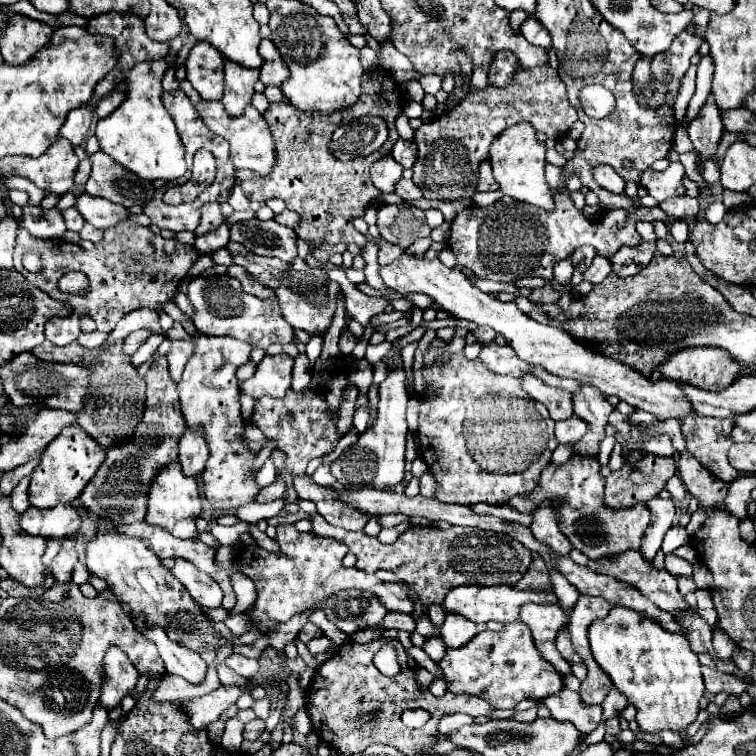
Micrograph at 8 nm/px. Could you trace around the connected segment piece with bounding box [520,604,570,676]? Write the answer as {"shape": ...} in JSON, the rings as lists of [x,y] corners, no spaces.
{"shape":[[[524,604],[520,620],[532,630],[534,644],[542,658],[546,658],[562,676],[570,674],[570,664],[562,660],[562,654],[554,646],[556,634],[566,620],[562,608],[556,604]]]}

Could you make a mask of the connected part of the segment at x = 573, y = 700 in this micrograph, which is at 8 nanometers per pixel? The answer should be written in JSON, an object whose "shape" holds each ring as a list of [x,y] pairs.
{"shape":[[[562,688],[560,692],[544,698],[544,706],[556,720],[570,720],[582,734],[590,734],[602,720],[602,706],[584,706],[578,692]]]}

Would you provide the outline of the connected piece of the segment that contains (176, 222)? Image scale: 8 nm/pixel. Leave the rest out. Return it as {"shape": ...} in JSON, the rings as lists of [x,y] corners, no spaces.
{"shape":[[[160,198],[150,200],[150,204],[144,206],[144,214],[156,224],[160,230],[188,230],[194,232],[198,222],[200,222],[200,202],[188,202],[188,204],[178,204],[178,206],[168,206]]]}

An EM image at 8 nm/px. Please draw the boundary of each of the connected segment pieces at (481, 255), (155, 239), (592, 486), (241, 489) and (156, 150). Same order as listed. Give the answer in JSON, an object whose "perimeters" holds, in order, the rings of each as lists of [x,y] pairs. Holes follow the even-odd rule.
{"perimeters":[[[[556,194],[554,204],[556,206],[552,212],[514,200],[498,202],[496,206],[488,208],[464,208],[452,222],[448,244],[458,258],[458,264],[470,268],[478,278],[494,282],[510,282],[514,278],[530,276],[542,278],[545,286],[533,290],[528,299],[533,303],[555,304],[561,294],[552,289],[550,282],[554,278],[554,265],[560,258],[570,256],[578,246],[584,244],[594,246],[598,254],[610,258],[620,246],[640,242],[640,234],[636,232],[634,224],[638,218],[646,218],[642,206],[634,210],[634,216],[626,216],[626,212],[606,212],[606,224],[596,224],[574,208],[568,194]]],[[[122,220],[122,224],[118,224],[114,228],[106,228],[104,238],[90,252],[76,244],[60,240],[60,238],[58,240],[34,238],[26,230],[20,228],[18,238],[16,238],[14,260],[22,260],[22,256],[26,252],[38,252],[38,256],[42,260],[42,272],[30,274],[30,272],[26,272],[22,262],[14,262],[14,268],[22,276],[32,280],[34,286],[42,288],[50,298],[62,302],[70,310],[68,316],[54,316],[44,326],[46,338],[56,346],[70,344],[78,338],[78,334],[80,334],[78,318],[82,314],[92,316],[92,320],[96,322],[96,330],[112,332],[114,326],[118,324],[118,320],[136,308],[158,310],[158,304],[172,302],[174,292],[178,292],[180,280],[186,276],[188,268],[198,258],[198,254],[190,246],[180,244],[176,240],[164,240],[160,234],[154,234],[146,226],[140,226],[132,220]],[[72,270],[84,272],[88,276],[90,290],[86,296],[70,296],[70,294],[62,294],[58,290],[56,284],[58,284],[60,276],[66,272],[72,272]]],[[[574,454],[568,462],[554,464],[550,462],[546,466],[546,472],[542,472],[538,484],[532,492],[512,496],[508,506],[512,510],[518,510],[522,514],[534,514],[536,500],[542,504],[546,500],[564,500],[562,506],[556,510],[558,526],[562,534],[570,540],[570,544],[586,554],[588,558],[602,558],[612,556],[624,550],[638,550],[642,544],[642,532],[648,528],[650,512],[646,504],[634,504],[630,508],[612,510],[604,504],[604,484],[606,478],[600,474],[600,462],[594,456]]],[[[194,332],[194,354],[188,360],[184,374],[178,382],[180,406],[188,424],[202,424],[206,442],[210,448],[210,458],[202,472],[204,494],[210,504],[218,510],[230,510],[242,506],[256,498],[258,488],[252,476],[254,454],[248,450],[246,440],[240,438],[242,414],[240,414],[240,384],[236,378],[236,368],[250,360],[252,346],[234,340],[230,336],[206,336]]],[[[156,60],[140,62],[126,72],[124,102],[110,116],[98,120],[96,136],[102,152],[142,180],[176,180],[186,172],[184,146],[174,128],[174,120],[170,120],[170,114],[162,104],[162,80],[156,76],[154,68],[162,68],[162,64],[156,66]]]]}

